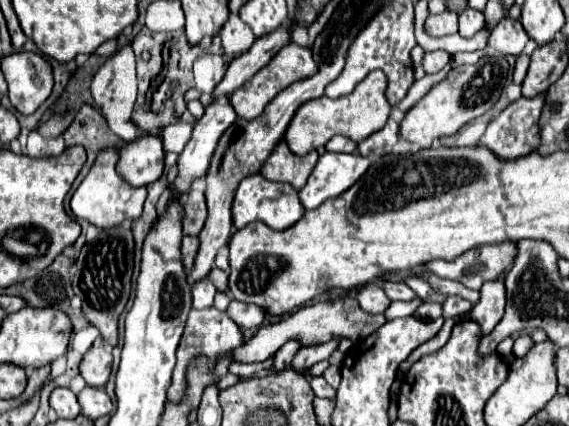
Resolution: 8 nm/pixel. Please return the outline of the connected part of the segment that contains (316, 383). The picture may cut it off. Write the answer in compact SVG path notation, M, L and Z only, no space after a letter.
M320 375L320 377L310 377L310 387L312 387L314 395L320 397L320 399L334 399L334 397L336 397L336 389L332 389L332 387L324 381L322 375Z

